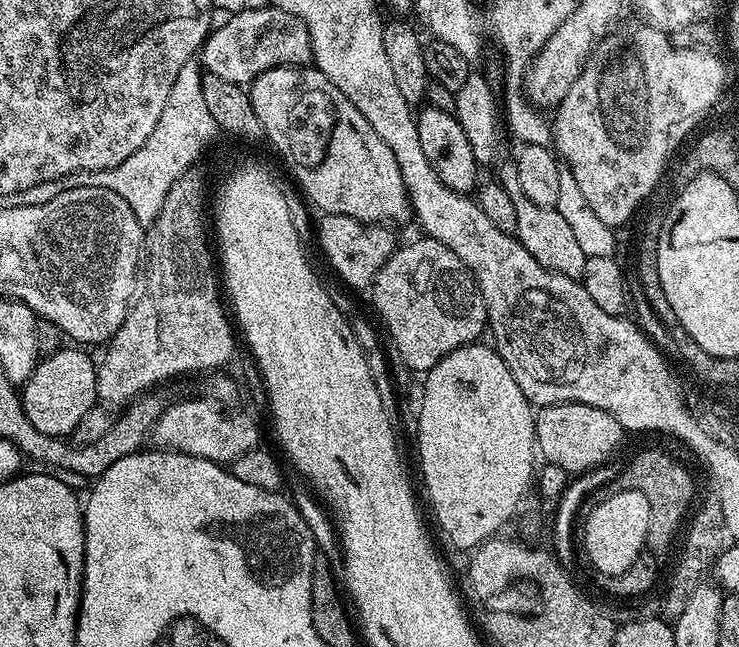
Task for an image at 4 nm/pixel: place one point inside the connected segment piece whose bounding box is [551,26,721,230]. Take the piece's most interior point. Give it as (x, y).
(614, 128)

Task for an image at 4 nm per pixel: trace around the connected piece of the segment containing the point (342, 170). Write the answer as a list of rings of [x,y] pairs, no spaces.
[[[315,66],[266,70],[262,74],[258,74],[258,78],[252,81],[250,95],[254,113],[264,124],[264,135],[267,143],[272,143],[288,159],[288,164],[292,167],[292,172],[296,175],[301,190],[308,195],[308,200],[314,207],[321,208],[319,210],[321,213],[330,216],[349,216],[362,221],[363,224],[382,224],[385,226],[391,225],[393,223],[391,220],[404,220],[407,216],[409,219],[413,215],[412,205],[408,203],[406,182],[402,182],[402,170],[398,170],[398,162],[394,159],[390,146],[386,146],[386,142],[382,142],[382,138],[378,138],[378,134],[374,134],[374,126],[370,126],[370,122],[366,122],[366,118],[362,118],[362,110],[358,110],[358,106],[354,106],[354,102],[350,102],[350,98],[346,98],[346,94],[342,94],[342,90],[338,90],[338,86],[334,86],[334,82],[330,82],[330,78],[326,78],[326,74],[319,72]]]

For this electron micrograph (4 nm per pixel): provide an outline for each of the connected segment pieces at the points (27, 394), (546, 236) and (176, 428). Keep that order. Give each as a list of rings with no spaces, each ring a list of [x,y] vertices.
[[[61,346],[52,355],[45,355],[37,364],[32,377],[22,385],[24,414],[34,424],[35,429],[42,430],[42,434],[71,437],[74,426],[78,426],[82,419],[82,414],[86,414],[86,410],[97,403],[97,365],[92,364],[91,358],[84,352],[87,351],[76,346]]]
[[[508,158],[502,161],[497,166],[496,172],[500,175],[497,176],[499,184],[506,190],[506,194],[510,194],[510,202],[514,202],[514,210],[518,214],[518,226],[514,233],[516,239],[526,250],[530,250],[530,254],[542,267],[548,268],[551,272],[560,272],[563,276],[579,278],[586,266],[588,256],[582,254],[582,249],[578,247],[578,241],[571,232],[566,218],[562,218],[562,214],[558,214],[551,208],[534,206],[534,202],[530,202],[530,198],[522,194],[515,159]]]
[[[211,399],[182,400],[165,407],[164,413],[152,428],[151,443],[157,449],[190,454],[194,458],[206,458],[221,466],[230,466],[242,454],[251,452],[261,443],[260,432],[248,416],[240,412],[223,412],[219,403]]]

